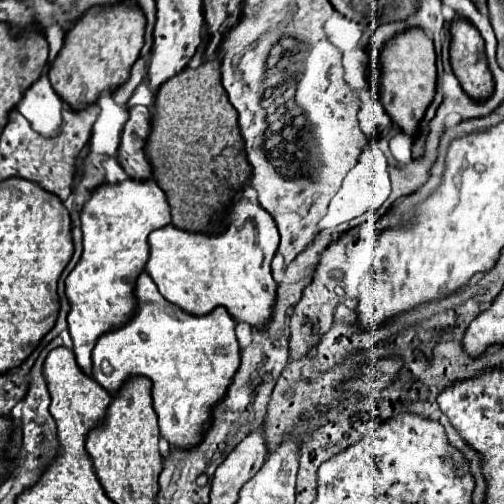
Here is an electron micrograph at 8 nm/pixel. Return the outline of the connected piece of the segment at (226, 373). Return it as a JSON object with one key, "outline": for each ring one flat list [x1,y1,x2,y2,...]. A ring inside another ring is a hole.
{"outline":[[142,272,138,276,134,296,136,308,128,322,122,324,118,330,104,332,98,338,92,352,92,376,110,394,114,394,128,376,148,376,152,380,154,410,160,420,162,436,170,442,170,446,194,446,194,442,198,442,198,430,202,430,206,418,210,418,210,406,214,406,214,402,222,398,226,386,230,384,230,378,234,376,234,370,238,368,240,346,234,334,234,318,228,314,224,306,216,306,212,312,204,316,184,312,158,292,148,272],[104,362,110,364,110,372,104,372]]}

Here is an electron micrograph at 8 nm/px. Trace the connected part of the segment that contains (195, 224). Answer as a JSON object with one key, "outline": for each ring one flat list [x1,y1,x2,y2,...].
{"outline":[[204,62,200,68,186,66,174,78,166,80,150,106,152,128,146,140,146,158,152,166,152,178,168,196,172,224,180,230,208,232,212,218,218,218,218,212,226,208,240,188,244,188,244,182,250,176,250,164,246,162,244,142,238,130,238,114,228,102,228,94,224,100,224,94,218,66,214,62]]}

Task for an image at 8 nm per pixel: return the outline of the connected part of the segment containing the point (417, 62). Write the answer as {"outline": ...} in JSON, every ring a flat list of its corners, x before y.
{"outline":[[408,28,392,36,378,54,380,68,380,102,388,116,408,134,416,134,418,122,422,120,428,104,434,98,436,86,436,54,432,40,422,28]]}

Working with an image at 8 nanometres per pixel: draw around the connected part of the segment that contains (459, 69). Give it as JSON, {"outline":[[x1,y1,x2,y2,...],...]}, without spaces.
{"outline":[[454,16,450,22,450,36,450,64,460,86,476,100,486,98,494,82,490,78,480,32,466,18]]}

